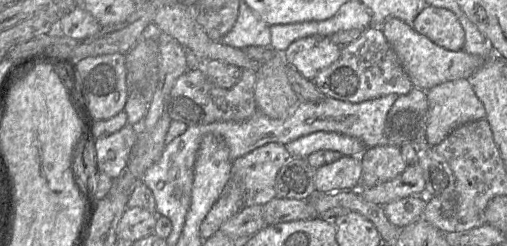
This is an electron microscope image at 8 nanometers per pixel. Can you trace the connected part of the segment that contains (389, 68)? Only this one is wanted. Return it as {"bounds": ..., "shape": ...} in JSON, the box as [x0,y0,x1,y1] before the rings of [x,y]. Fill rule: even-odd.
{"bounds":[312,28,414,103],"shape":[[[381,28],[367,29],[358,40],[343,46],[339,59],[321,70],[312,81],[325,96],[351,103],[393,93],[408,94],[414,87]]]}

